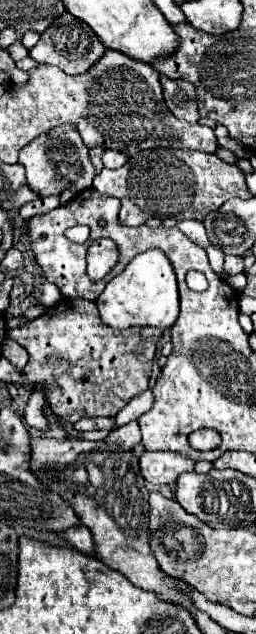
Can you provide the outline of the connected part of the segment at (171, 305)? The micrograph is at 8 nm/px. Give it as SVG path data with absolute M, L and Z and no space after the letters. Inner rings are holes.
M147 250L135 256L127 268L115 276L105 290L95 300L103 324L111 328L131 328L131 326L153 326L171 328L179 316L179 294L177 280L171 262L161 250Z

